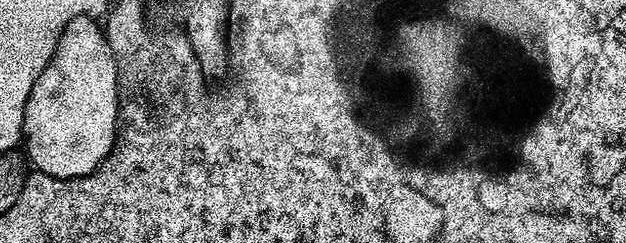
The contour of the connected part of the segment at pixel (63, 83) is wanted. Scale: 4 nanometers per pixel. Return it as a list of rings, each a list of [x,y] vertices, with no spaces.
[[[79,17],[66,26],[24,112],[22,149],[31,168],[58,179],[96,172],[118,145],[120,72],[108,34],[98,22],[96,17]]]

